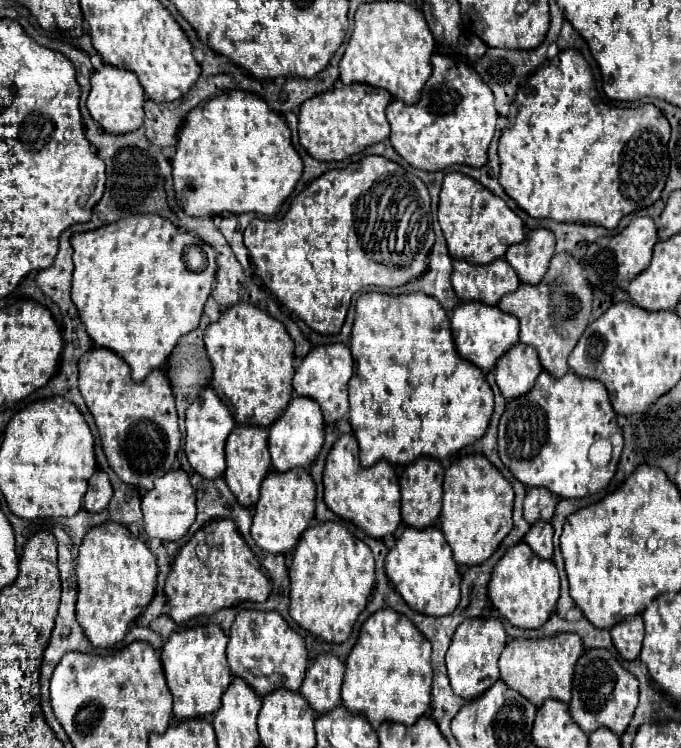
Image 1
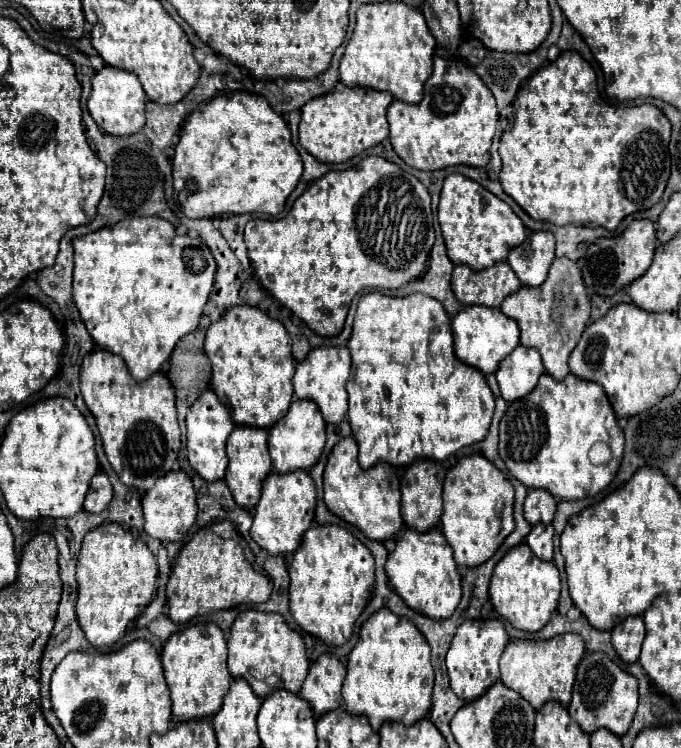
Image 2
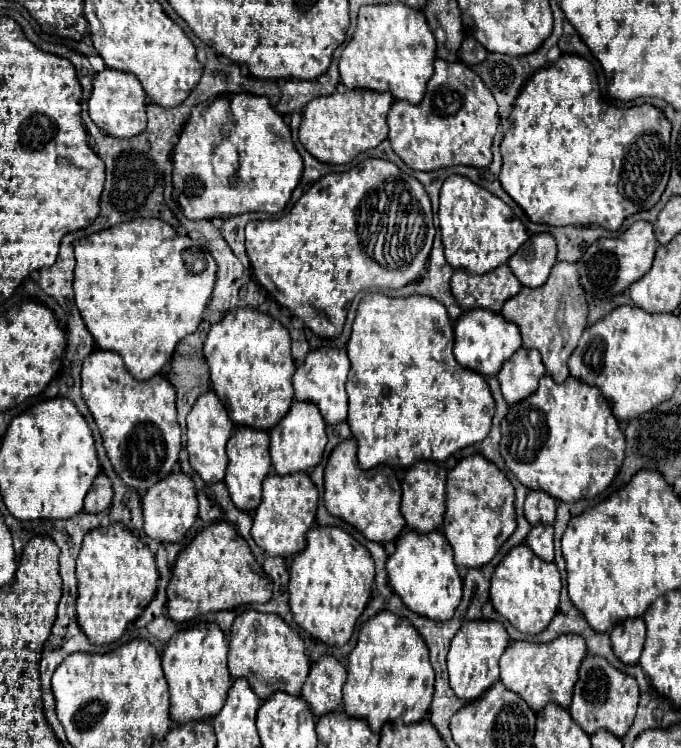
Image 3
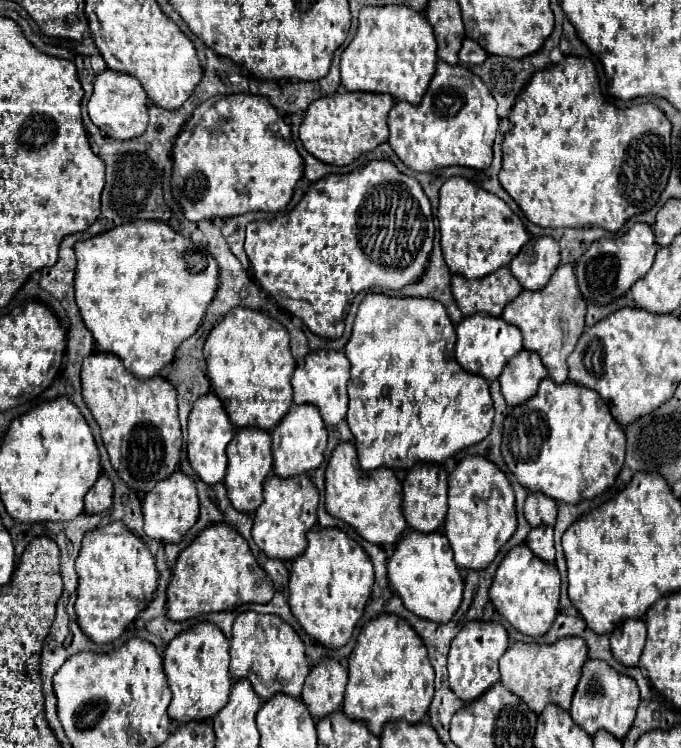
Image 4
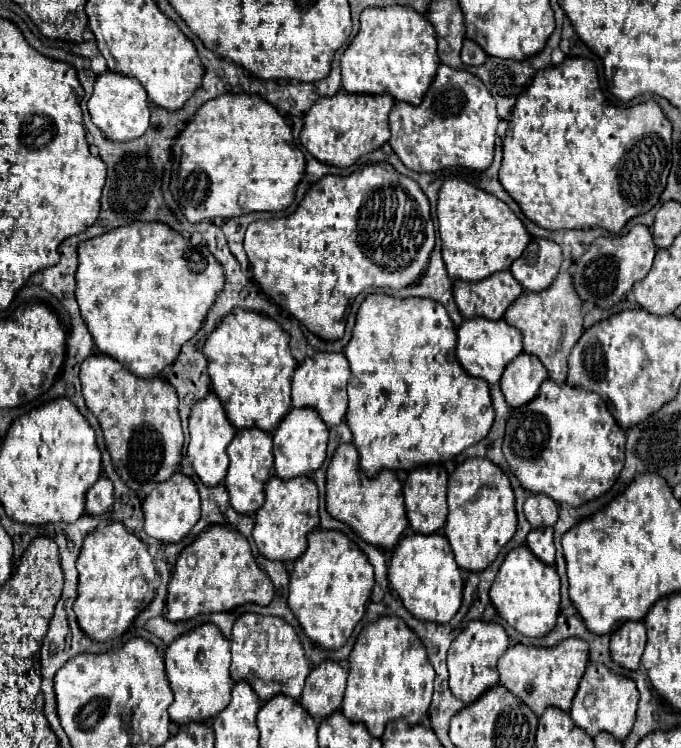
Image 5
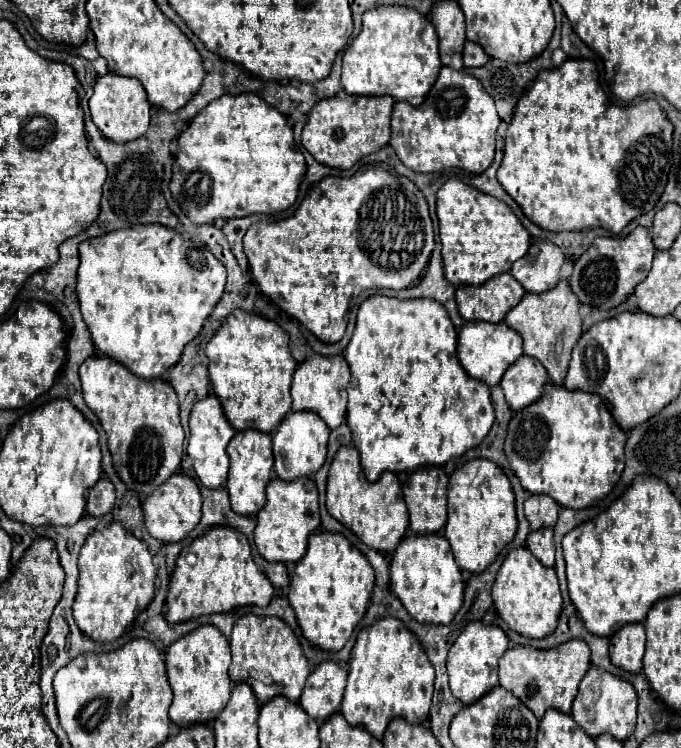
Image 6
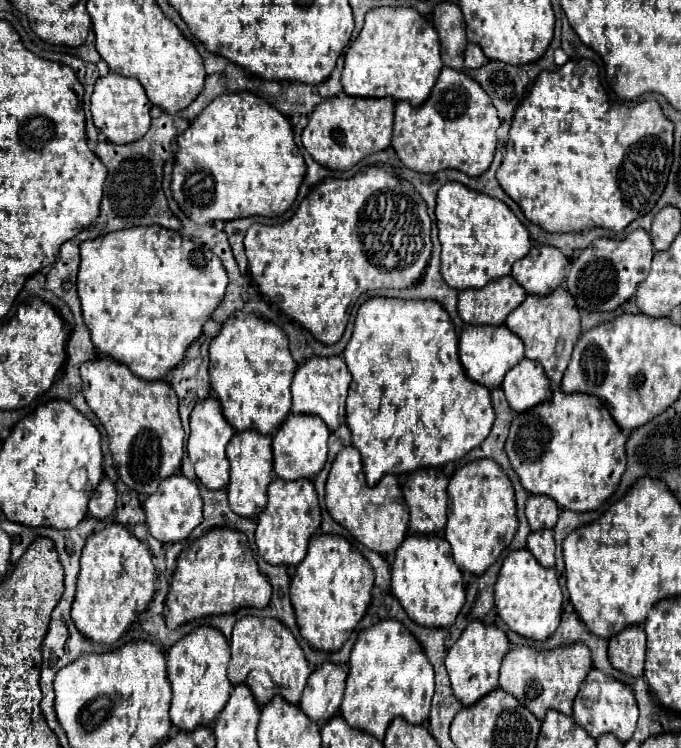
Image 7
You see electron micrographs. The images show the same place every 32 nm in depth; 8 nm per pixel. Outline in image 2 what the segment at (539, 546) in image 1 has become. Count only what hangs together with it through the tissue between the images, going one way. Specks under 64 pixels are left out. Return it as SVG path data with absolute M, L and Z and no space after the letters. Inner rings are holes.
M536 524L532 526L530 534L526 536L526 544L532 548L532 552L542 558L542 560L552 560L552 536L554 536L554 526L552 524Z

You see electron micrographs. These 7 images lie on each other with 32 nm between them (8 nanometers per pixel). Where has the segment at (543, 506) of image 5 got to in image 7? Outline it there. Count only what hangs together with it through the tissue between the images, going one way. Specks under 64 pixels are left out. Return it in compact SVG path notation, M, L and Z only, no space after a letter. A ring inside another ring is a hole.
M530 496L526 502L526 518L532 532L554 528L558 520L558 504L550 496Z

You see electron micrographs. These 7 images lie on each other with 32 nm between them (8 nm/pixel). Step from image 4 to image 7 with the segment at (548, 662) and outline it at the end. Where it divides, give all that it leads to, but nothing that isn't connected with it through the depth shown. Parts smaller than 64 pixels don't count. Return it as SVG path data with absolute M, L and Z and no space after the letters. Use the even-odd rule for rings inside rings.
M584 644L560 646L550 652L538 652L528 646L516 646L502 660L500 688L516 696L516 700L520 700L524 706L528 706L528 710L534 712L538 720L544 720L548 710L558 710L566 716L572 716L572 702L590 670L592 658L588 646Z

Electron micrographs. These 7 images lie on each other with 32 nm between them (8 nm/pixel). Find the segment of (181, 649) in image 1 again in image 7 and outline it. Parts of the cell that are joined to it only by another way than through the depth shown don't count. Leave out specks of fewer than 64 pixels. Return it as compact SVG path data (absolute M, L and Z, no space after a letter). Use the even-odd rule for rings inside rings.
M202 626L190 632L168 650L168 680L174 690L170 720L182 732L192 732L198 726L210 726L224 710L232 690L232 684L226 678L228 660L228 642L224 634L212 626Z

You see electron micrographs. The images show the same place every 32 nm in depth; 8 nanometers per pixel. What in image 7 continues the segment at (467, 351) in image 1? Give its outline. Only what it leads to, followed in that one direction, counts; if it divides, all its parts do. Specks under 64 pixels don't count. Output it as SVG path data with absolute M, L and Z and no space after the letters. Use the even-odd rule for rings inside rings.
M466 326L466 330L460 336L460 362L464 366L464 372L470 380L486 388L500 388L508 368L516 366L520 360L524 360L524 344L514 332L508 332L506 326L504 328Z

